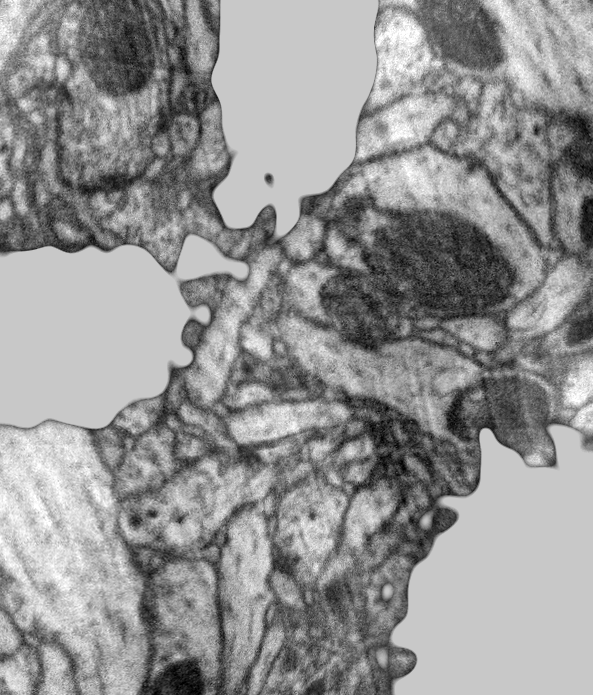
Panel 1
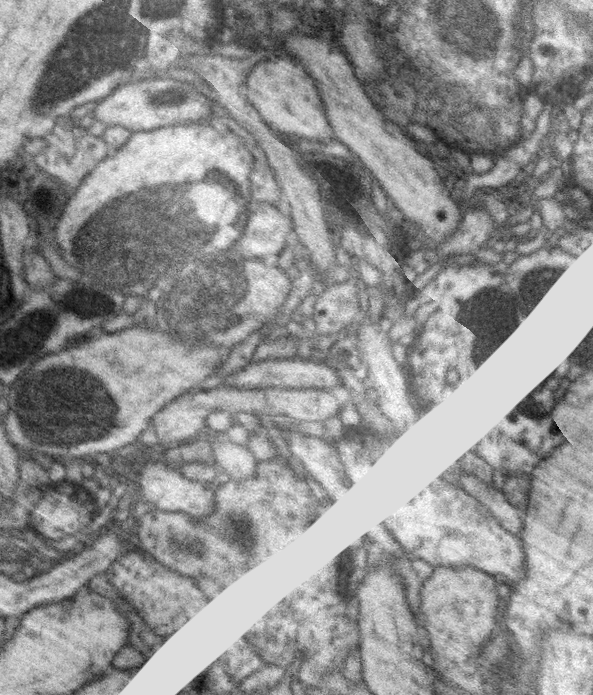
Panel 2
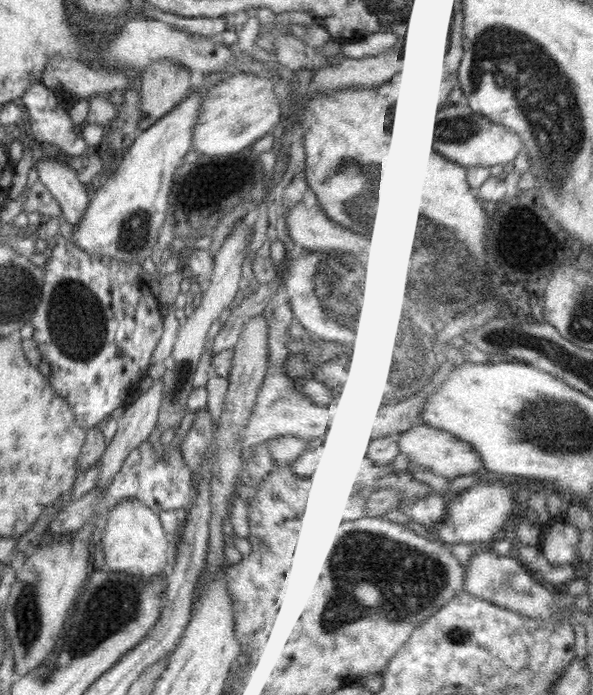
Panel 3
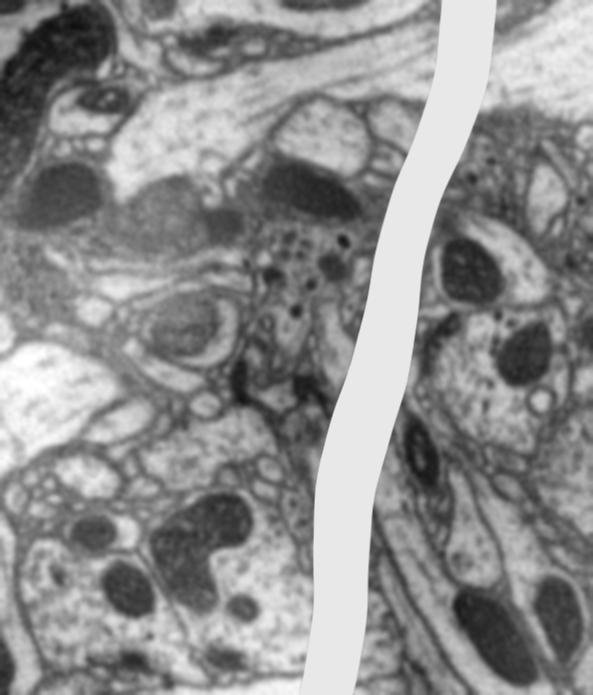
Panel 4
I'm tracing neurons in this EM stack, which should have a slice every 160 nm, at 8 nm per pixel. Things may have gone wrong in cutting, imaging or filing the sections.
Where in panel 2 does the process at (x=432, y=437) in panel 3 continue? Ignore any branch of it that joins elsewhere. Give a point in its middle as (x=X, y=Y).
(x=179, y=421)

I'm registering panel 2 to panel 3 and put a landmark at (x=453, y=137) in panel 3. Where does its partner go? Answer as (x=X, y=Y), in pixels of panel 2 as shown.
(x=143, y=105)

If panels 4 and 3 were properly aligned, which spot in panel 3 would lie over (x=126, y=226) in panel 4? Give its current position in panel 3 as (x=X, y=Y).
(x=437, y=256)

